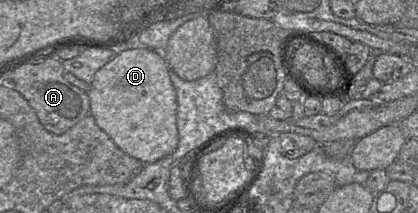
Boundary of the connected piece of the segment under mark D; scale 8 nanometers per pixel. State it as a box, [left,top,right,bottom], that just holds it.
[88,49,179,164]

